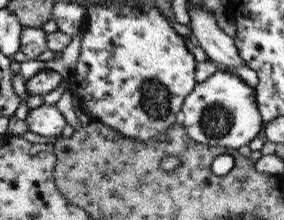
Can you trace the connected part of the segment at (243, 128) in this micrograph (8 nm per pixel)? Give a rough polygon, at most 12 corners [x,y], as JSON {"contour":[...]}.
{"contour":[[217,70],[180,122],[193,141],[239,149],[263,125],[256,90]]}

